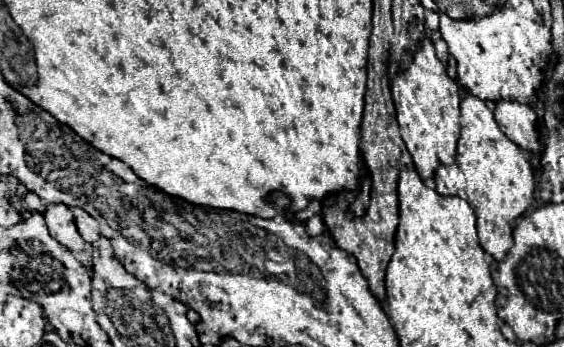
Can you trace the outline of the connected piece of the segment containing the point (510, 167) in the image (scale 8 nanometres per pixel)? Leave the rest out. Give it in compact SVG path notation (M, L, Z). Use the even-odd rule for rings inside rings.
M465 95L461 99L461 131L457 139L457 157L453 165L439 165L435 171L435 189L441 195L459 195L469 201L477 219L479 245L493 259L503 259L509 253L511 227L515 219L532 205L536 178L526 153L509 141L491 117L485 99Z

